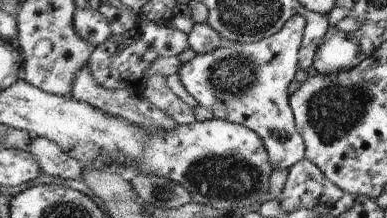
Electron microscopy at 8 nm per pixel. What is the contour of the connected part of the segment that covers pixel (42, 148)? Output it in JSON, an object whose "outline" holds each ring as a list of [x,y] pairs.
{"outline":[[[34,137],[28,149],[39,160],[41,170],[50,176],[81,180],[85,174],[85,166],[80,160],[69,156],[57,142],[45,137]]]}

